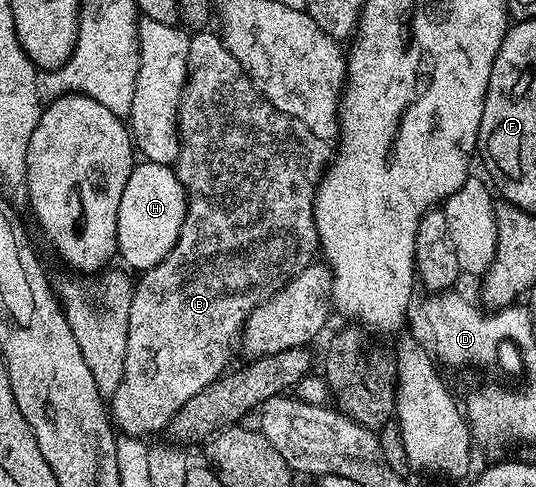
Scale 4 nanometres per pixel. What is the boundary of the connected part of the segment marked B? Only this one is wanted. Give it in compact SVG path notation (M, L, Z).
M196 30L191 33L188 41L188 80L184 84L184 94L180 101L180 115L178 127L180 129L180 157L176 159L176 177L182 182L185 192L188 194L188 209L182 230L178 234L178 242L172 253L158 266L154 266L149 272L143 273L135 281L132 301L130 302L130 318L128 319L128 337L126 338L126 362L122 382L118 390L110 396L110 416L115 427L125 436L138 436L148 438L151 432L163 433L168 423L198 394L198 390L206 390L215 380L225 375L229 367L228 359L232 356L232 347L237 347L241 339L244 326L249 316L264 300L269 300L275 292L281 291L288 281L294 279L298 273L307 268L317 259L320 239L314 222L314 198L316 197L316 185L320 177L324 175L325 168L330 163L330 148L314 130L306 130L298 118L282 114L270 101L252 85L251 78L246 70L230 54L230 50L224 45L215 31Z

